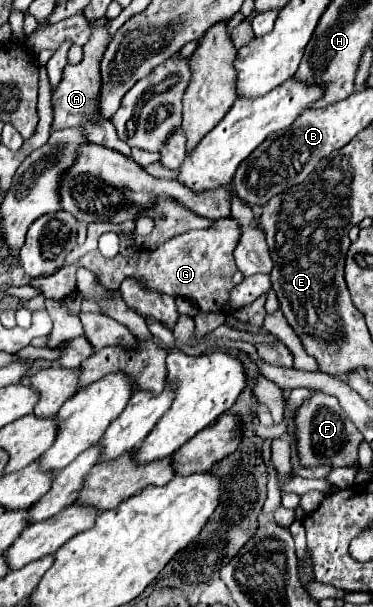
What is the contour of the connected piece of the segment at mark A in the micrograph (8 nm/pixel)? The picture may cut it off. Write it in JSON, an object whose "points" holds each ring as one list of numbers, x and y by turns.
{"points":[[96,18,90,22,90,40,82,46,84,58,78,64,66,66,64,68,64,76,62,82,58,84,54,98,52,98,52,106,54,106,54,122,52,128,54,130,62,130,62,128,84,128,86,130,86,140,92,144,102,144,106,148,114,148,126,156,130,156,130,146,124,144,118,134,116,128,110,120,102,118,102,110,100,110,100,88,102,88,102,78,100,78,100,62,104,56,104,50,108,46,108,18]]}

